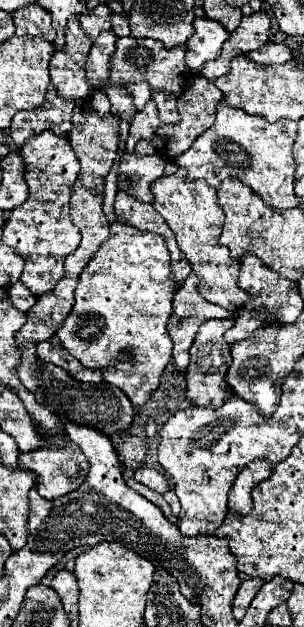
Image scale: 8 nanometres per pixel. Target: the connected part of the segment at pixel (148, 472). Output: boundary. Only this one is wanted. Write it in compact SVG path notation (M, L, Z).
M138 468L134 472L134 480L142 482L144 486L148 486L148 488L160 492L160 494L164 494L168 490L168 480L154 468Z

